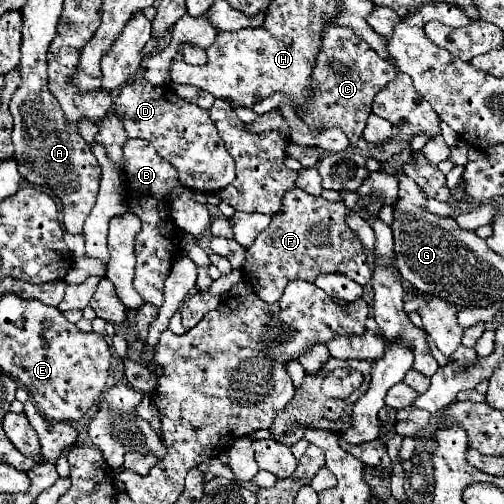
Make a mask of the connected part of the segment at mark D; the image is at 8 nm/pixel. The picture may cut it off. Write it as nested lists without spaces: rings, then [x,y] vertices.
[[[137,77],[127,83],[127,87],[123,87],[115,97],[113,113],[117,119],[121,119],[123,129],[129,137],[147,139],[157,149],[157,153],[167,159],[177,171],[187,173],[183,181],[187,189],[213,195],[233,183],[235,161],[225,149],[225,143],[219,137],[209,111],[179,99],[169,85],[153,87],[143,77]]]

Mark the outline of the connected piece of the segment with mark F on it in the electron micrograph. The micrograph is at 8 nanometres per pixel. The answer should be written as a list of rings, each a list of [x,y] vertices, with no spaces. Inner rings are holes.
[[[303,189],[289,191],[281,201],[281,213],[273,215],[271,225],[257,235],[251,247],[245,249],[243,281],[253,289],[253,293],[265,303],[275,303],[289,281],[303,279],[313,283],[319,273],[341,273],[367,285],[373,277],[367,259],[363,261],[363,245],[355,239],[347,225],[347,217],[357,213],[349,209],[343,201],[325,201],[305,193]]]

